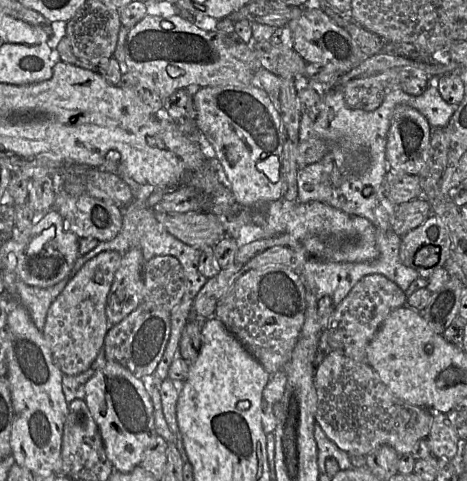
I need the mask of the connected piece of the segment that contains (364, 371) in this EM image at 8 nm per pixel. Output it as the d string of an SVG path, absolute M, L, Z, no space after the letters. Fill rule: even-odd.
M332 350L317 364L314 385L317 394L316 422L332 442L349 454L366 456L381 445L393 447L399 455L409 454L422 437L429 436L432 412L399 399L382 383L367 362L355 361L342 350Z

